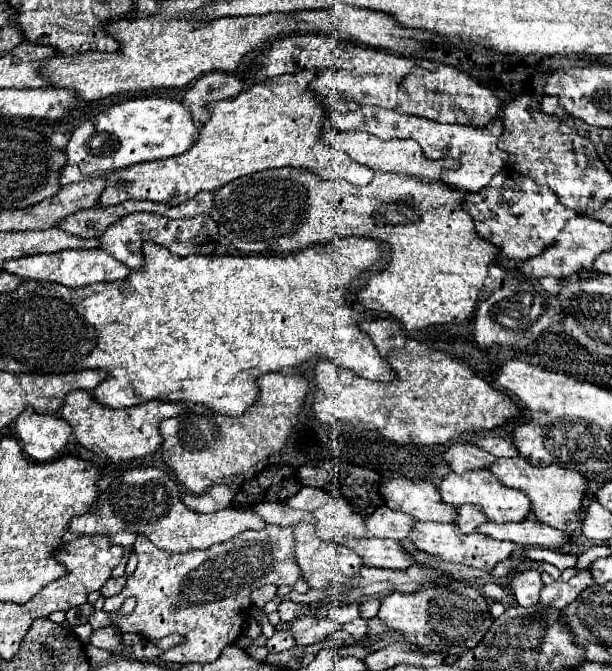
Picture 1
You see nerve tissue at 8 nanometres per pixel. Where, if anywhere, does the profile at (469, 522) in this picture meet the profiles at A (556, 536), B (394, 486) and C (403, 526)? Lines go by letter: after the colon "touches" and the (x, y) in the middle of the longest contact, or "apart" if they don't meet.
A: touches (480, 525)
B: touches (457, 514)
C: apart

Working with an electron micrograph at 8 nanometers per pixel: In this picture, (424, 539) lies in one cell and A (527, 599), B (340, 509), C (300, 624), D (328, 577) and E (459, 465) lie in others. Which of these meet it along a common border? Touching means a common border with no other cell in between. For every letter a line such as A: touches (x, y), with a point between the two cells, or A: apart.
A: apart
B: apart
C: apart
D: apart
E: apart

